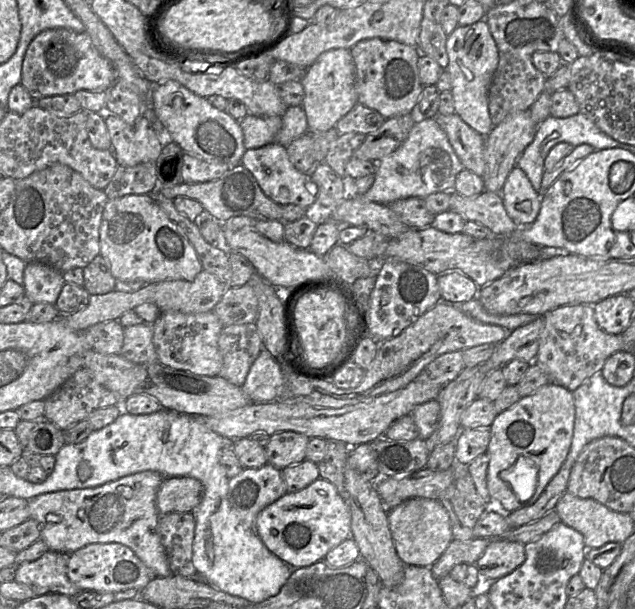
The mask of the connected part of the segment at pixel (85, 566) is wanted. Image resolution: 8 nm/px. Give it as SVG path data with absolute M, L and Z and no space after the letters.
M116 542L88 544L71 553L67 564L67 576L81 591L112 593L132 588L142 590L155 578L129 547Z

